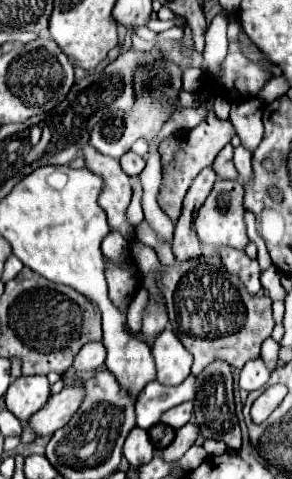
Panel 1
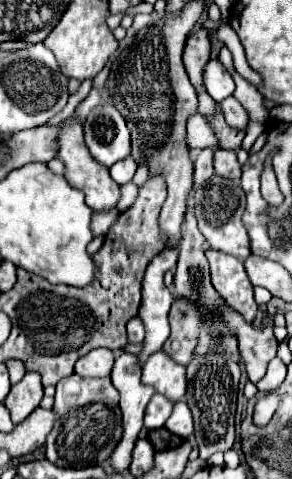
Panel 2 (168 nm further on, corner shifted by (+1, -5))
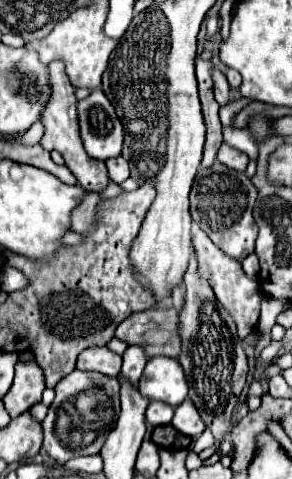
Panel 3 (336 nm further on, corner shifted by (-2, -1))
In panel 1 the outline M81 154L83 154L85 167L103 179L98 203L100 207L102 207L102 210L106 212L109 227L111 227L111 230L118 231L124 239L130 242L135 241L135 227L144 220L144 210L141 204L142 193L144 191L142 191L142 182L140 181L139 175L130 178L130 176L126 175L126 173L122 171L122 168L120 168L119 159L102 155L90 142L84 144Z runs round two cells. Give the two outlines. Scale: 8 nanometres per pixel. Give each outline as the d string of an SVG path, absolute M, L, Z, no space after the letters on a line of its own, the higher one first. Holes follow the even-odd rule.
M90 142L85 143L82 152L85 167L103 179L98 203L106 212L107 223L124 239L135 241L135 227L126 219L126 208L132 197L131 178L120 168L119 159L102 155Z
M139 175L137 177L131 178L131 188L132 188L132 197L131 201L126 208L126 219L128 223L131 223L134 227L139 225L141 221L144 220L144 210L142 209L142 182L140 181Z

